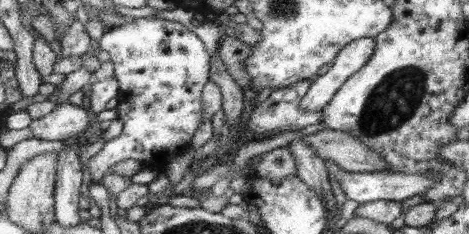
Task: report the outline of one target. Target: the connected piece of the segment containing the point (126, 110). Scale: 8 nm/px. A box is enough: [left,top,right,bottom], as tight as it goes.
[88,16,210,182]

